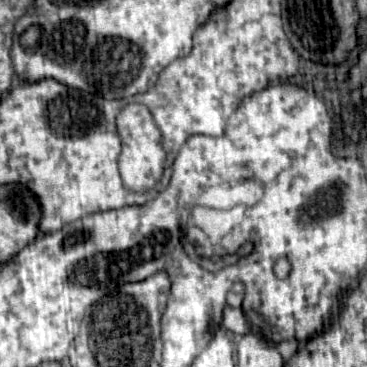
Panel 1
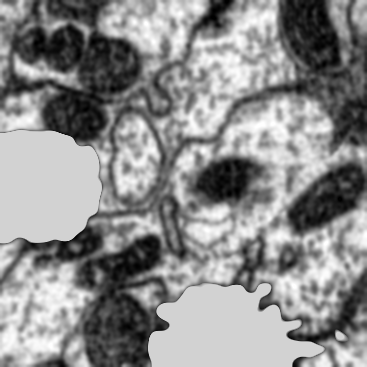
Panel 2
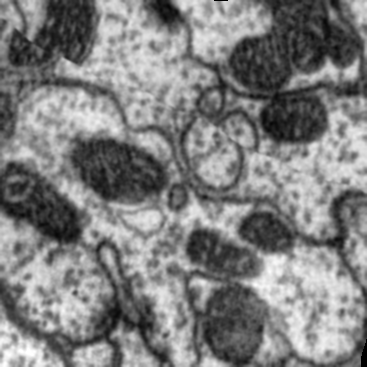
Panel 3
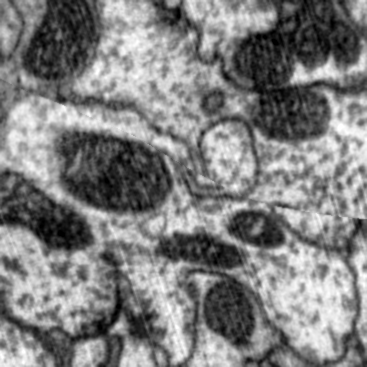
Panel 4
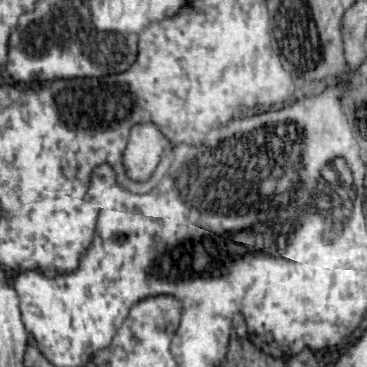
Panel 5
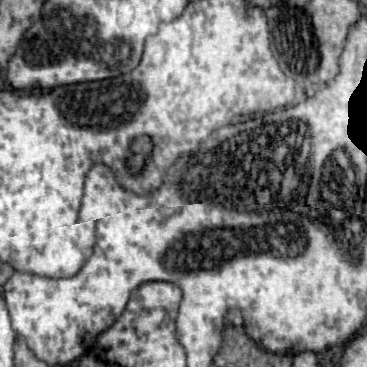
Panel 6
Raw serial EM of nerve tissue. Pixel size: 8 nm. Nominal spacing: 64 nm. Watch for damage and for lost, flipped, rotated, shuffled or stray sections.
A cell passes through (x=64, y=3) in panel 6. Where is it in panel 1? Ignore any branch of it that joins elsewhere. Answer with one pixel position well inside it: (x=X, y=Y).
(x=108, y=20)

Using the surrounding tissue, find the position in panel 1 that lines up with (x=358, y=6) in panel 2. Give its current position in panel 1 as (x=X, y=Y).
(x=364, y=4)

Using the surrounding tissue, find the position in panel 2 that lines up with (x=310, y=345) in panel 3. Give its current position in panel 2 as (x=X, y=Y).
(x=40, y=351)

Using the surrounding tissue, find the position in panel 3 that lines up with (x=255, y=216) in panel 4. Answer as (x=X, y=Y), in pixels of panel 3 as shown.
(x=260, y=217)

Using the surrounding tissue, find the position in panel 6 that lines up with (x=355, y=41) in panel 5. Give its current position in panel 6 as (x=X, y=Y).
(x=358, y=50)

